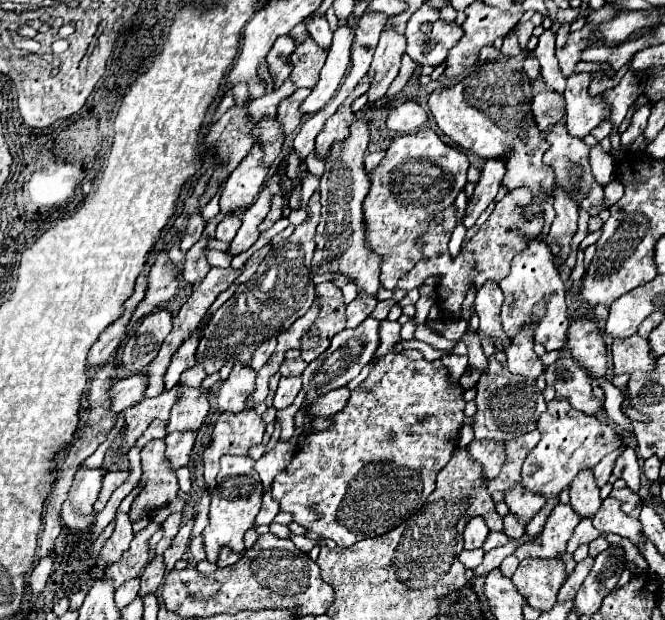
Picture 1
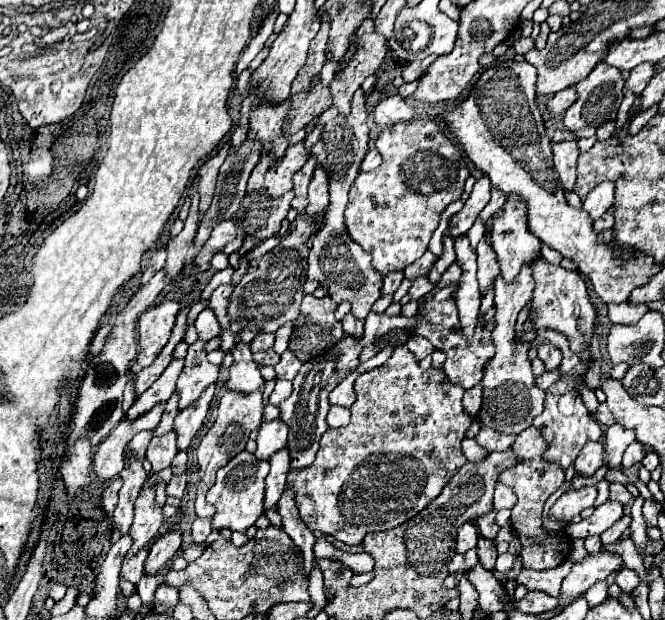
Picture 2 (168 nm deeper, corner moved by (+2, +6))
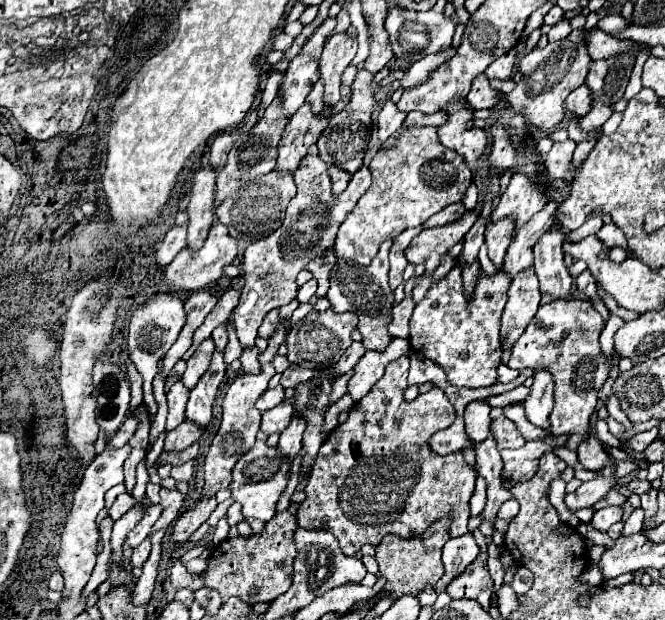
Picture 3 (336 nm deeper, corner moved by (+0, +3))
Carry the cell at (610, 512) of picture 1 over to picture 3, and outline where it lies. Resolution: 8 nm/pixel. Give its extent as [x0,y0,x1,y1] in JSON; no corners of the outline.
[591,508,623,532]

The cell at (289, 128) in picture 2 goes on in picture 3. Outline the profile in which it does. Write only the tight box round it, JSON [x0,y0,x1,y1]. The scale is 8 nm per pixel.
[321,34,357,106]

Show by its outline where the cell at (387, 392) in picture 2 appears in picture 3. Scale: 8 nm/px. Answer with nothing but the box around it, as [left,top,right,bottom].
[297,356,477,556]

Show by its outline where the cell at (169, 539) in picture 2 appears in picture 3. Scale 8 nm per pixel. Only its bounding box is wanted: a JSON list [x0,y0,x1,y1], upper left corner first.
[171,496,217,544]

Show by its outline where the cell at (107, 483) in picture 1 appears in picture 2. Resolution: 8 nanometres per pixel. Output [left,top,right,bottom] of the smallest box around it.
[101,477,121,513]

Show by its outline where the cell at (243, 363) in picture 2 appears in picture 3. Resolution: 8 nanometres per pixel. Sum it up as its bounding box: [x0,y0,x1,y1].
[231,144,371,348]

